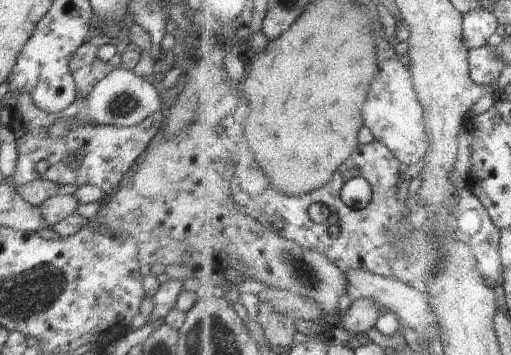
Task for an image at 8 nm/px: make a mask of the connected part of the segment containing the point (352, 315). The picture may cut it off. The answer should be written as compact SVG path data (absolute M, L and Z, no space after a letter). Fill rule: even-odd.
M370 298L352 300L351 308L342 316L340 326L354 333L367 333L377 327L382 310L376 300Z

